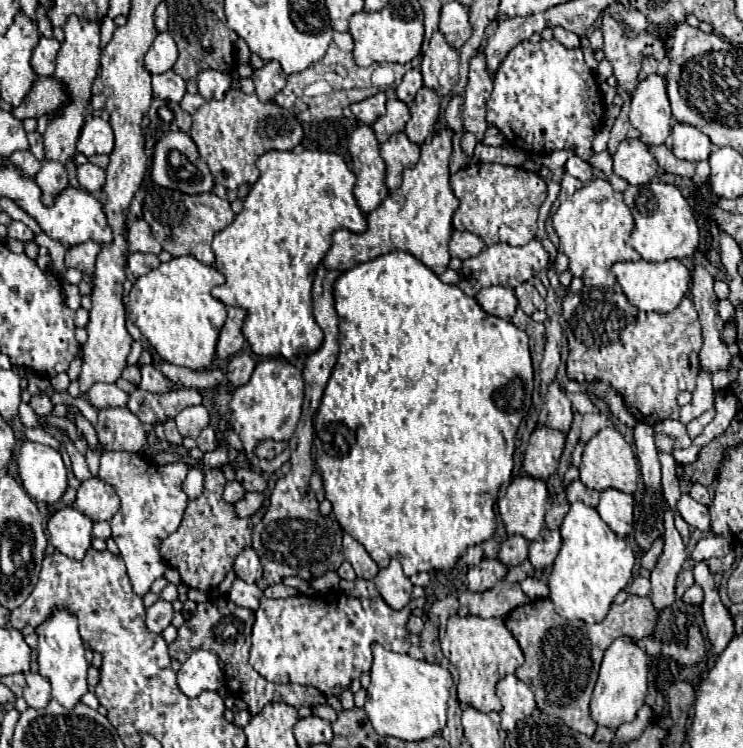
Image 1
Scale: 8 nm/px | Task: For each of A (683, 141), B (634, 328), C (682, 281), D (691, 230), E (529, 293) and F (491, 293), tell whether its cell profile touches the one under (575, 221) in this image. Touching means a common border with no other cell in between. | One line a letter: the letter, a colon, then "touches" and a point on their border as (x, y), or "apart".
A: apart
B: touches (599, 288)
C: touches (620, 261)
D: touches (632, 228)
E: apart
F: apart

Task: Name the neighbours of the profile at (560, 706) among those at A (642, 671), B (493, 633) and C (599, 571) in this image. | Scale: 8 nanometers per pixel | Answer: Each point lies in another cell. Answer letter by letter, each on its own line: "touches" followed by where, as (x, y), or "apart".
A: touches (598, 674)
B: touches (516, 641)
C: touches (577, 619)

